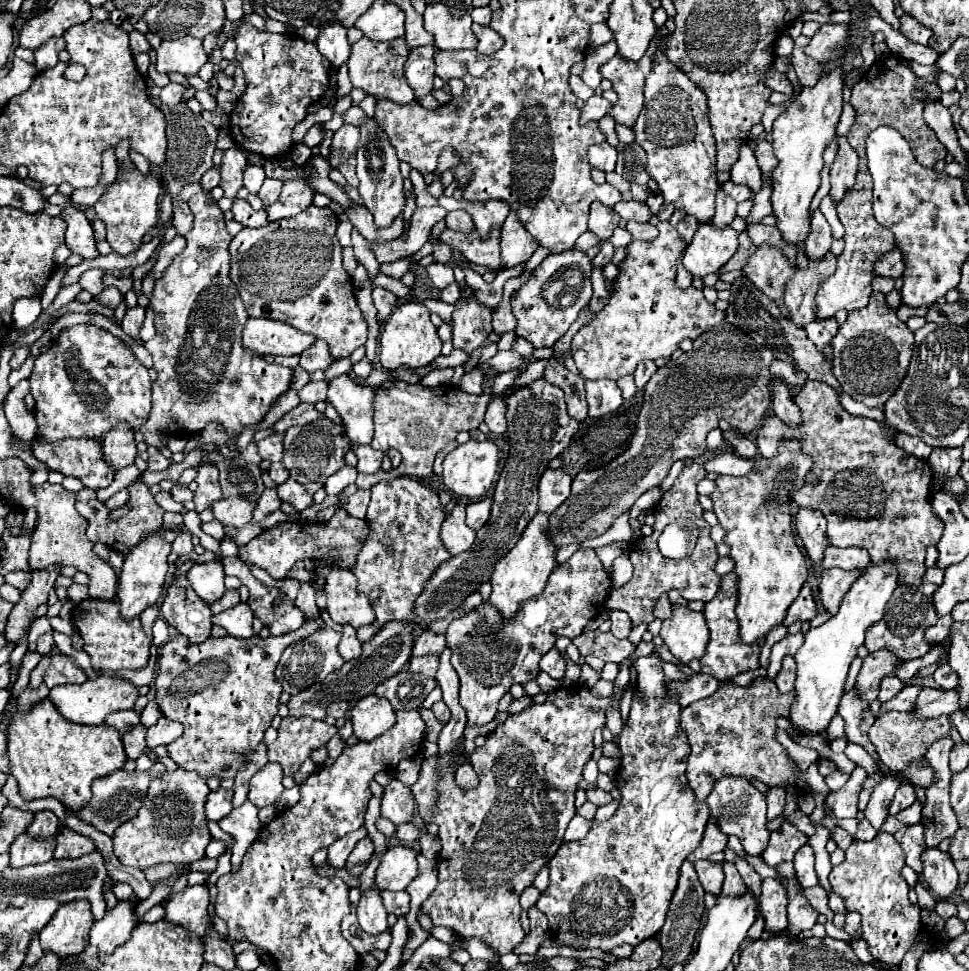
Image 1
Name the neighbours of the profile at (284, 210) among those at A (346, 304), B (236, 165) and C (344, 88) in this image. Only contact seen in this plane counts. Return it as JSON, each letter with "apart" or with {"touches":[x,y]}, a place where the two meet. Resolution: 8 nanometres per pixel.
{"A":{"touches":[291,216]},"B":"apart","C":"apart"}

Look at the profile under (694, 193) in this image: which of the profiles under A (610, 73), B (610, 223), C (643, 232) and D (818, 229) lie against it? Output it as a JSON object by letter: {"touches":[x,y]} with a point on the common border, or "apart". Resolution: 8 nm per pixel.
{"A":{"touches":[643,88]},"B":"apart","C":"apart","D":"apart"}

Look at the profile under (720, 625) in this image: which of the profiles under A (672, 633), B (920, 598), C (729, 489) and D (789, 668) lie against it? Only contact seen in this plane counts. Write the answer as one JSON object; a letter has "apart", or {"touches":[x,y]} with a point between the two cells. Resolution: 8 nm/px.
{"A":{"touches":[708,632]},"B":"apart","C":{"touches":[736,616]},"D":"apart"}

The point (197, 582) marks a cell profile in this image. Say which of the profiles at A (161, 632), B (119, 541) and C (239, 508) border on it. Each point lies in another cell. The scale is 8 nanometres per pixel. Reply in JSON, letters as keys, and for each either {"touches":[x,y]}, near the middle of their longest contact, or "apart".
{"A":"apart","B":"apart","C":"apart"}

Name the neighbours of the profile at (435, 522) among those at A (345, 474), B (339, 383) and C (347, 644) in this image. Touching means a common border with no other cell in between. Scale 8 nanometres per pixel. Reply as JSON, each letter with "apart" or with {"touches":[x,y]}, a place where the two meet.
{"A":"apart","B":"apart","C":{"touches":[357,636]}}

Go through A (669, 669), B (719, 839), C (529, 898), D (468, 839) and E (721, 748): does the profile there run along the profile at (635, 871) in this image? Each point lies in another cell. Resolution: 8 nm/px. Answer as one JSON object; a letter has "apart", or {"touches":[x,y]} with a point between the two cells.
{"A":{"touches":[663,671]},"B":{"touches":[700,841]},"C":{"touches":[538,899]},"D":{"touches":[555,852]},"E":{"touches":[687,759]}}

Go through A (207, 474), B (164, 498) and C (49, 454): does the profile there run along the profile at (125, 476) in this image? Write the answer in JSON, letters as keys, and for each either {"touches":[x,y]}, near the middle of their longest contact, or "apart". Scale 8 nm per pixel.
{"A":"apart","B":"apart","C":{"touches":[109,484]}}

